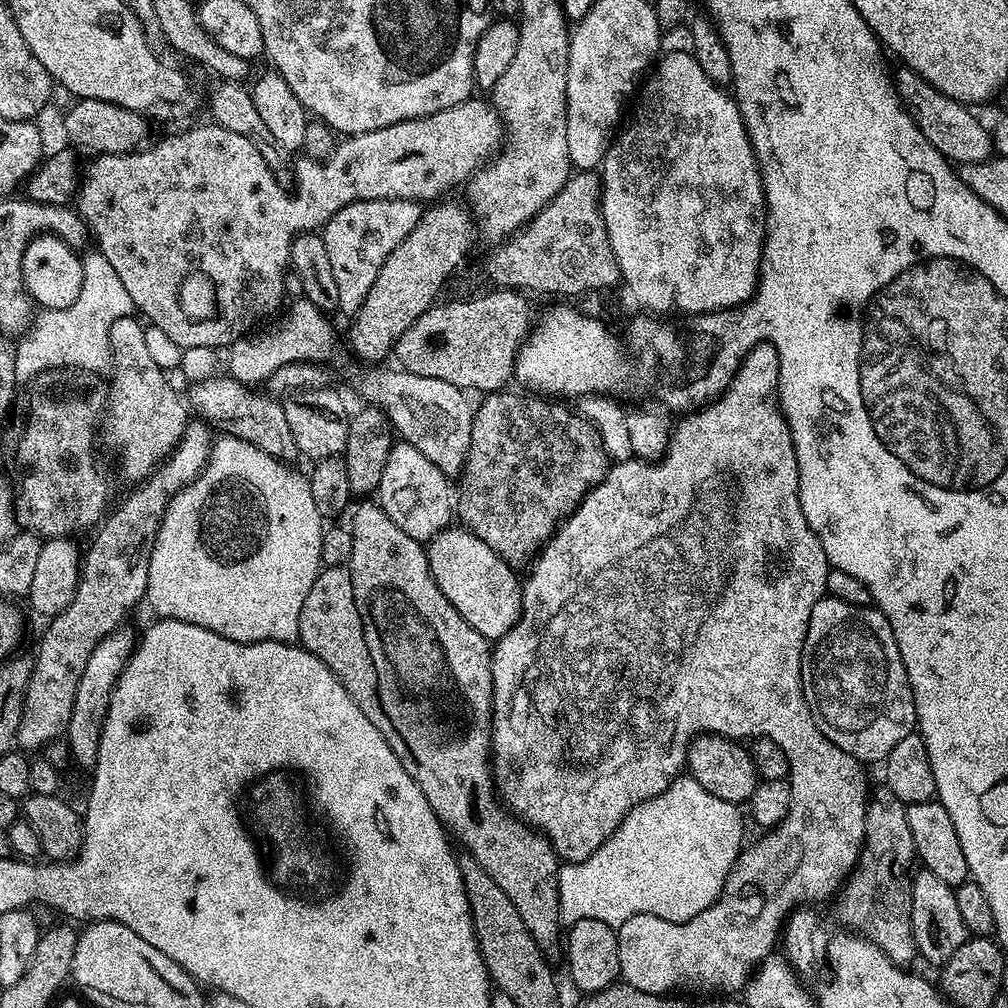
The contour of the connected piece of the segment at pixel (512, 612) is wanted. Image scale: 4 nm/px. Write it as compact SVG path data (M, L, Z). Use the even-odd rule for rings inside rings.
M449 526L441 530L433 540L427 541L428 565L434 582L446 594L450 606L478 630L489 642L504 637L518 622L522 606L522 580L516 577L513 565L503 562L488 564L484 560L497 559L494 550L463 526Z

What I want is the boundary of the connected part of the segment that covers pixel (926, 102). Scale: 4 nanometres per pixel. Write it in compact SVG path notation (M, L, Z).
M897 67L894 72L896 92L904 101L908 113L914 122L926 134L926 142L934 146L953 165L981 164L993 155L994 145L992 133L975 116L973 109L966 104L960 104L954 98L942 94L934 86L930 86L911 68Z

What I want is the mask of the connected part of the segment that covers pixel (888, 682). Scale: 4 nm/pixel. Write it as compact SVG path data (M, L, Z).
M831 598L820 600L810 614L800 677L804 697L818 730L855 760L884 761L890 750L916 728L914 694L910 690L906 666L902 666L902 654L898 654L898 642L894 642L894 630L890 630L890 622L875 606L863 608Z

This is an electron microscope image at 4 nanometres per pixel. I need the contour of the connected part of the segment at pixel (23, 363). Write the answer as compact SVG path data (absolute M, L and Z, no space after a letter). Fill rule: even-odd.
M99 250L83 257L82 294L62 310L45 308L35 313L24 336L18 340L16 359L19 367L31 374L50 372L54 368L81 368L87 372L107 373L112 367L112 346L108 341L111 327L123 316L131 316L134 305L122 278L106 262Z

